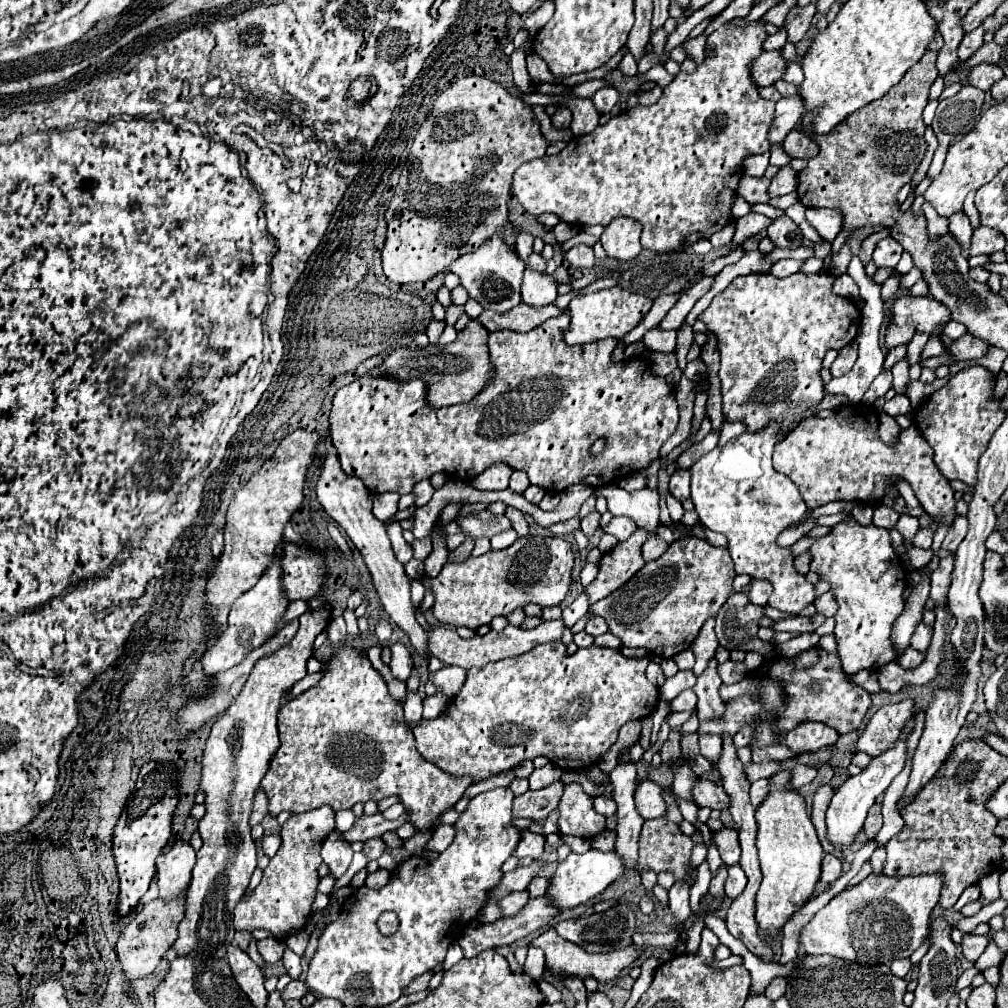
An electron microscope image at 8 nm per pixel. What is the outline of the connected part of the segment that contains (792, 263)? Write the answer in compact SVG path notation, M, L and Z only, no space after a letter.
M781 259L777 263L773 263L773 267L769 269L771 275L775 277L787 277L791 273L797 273L801 269L801 261L795 261L795 259Z

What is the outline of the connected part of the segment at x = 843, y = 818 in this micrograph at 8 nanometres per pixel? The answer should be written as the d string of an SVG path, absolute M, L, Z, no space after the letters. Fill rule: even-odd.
M913 719L907 723L907 729L903 731L903 737L901 737L899 745L895 745L895 747L887 749L887 753L875 757L863 773L859 773L855 777L849 777L841 785L841 789L833 795L831 805L827 807L827 841L833 845L835 853L843 853L843 851L853 847L857 833L863 831L863 823L867 819L869 807L875 803L877 795L883 793L889 787L893 777L897 777L897 773L903 769L903 765L905 765L905 737L911 729L913 729Z

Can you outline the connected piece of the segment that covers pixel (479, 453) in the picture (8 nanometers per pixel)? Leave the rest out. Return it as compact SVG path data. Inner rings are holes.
M563 313L557 319L547 319L543 325L531 329L529 333L511 333L511 331L495 331L489 333L489 351L491 351L491 361L495 365L495 377L493 383L483 389L483 393L479 393L477 397L473 397L469 403L461 403L461 405L453 405L453 407L441 407L441 409L433 409L431 405L427 405L427 385L421 379L411 379L411 381L401 381L395 379L391 375L381 375L381 373L367 373L359 379L355 379L353 383L341 387L335 393L333 399L333 409L329 415L329 431L331 431L331 441L339 453L339 461L341 461L341 469L347 475L353 477L361 477L363 483L367 485L367 489L371 489L371 493L399 493L399 495L407 495L413 491L413 487L421 481L421 479L429 479L433 473L447 473L453 479L463 479L469 481L473 477L477 477L479 473L483 473L487 467L491 467L497 461L503 461L507 465L511 465L513 469L521 469L529 475L529 481L533 485L541 485L547 491L563 491L573 483L585 483L591 487L601 487L607 485L611 481L617 481L627 473L633 473L647 467L651 461L659 459L659 449L661 445L675 433L675 427L679 423L679 409L677 409L677 401L675 401L675 391L673 387L669 387L665 383L665 379L655 377L645 363L643 357L635 357L635 359L627 359L621 363L613 363L611 361L611 353L613 353L613 341L593 341L587 345L567 345L563 335L570 324L570 316ZM605 435L609 439L607 449L603 451L603 455L591 455L591 443Z

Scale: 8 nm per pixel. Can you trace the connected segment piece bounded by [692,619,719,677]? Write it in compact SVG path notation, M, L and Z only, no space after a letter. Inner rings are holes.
M707 619L701 628L697 639L692 644L692 650L696 657L693 672L696 677L706 669L709 659L714 657L719 644L714 631L715 619Z

